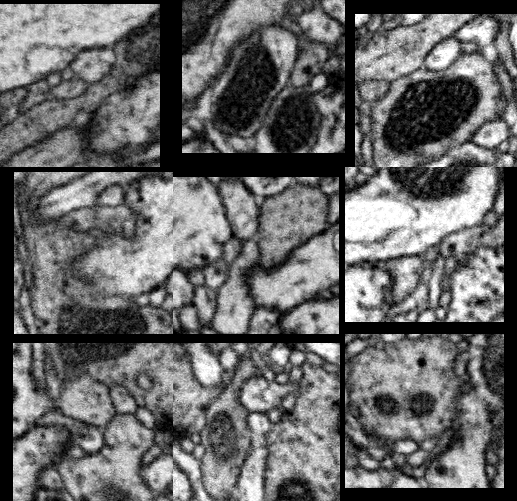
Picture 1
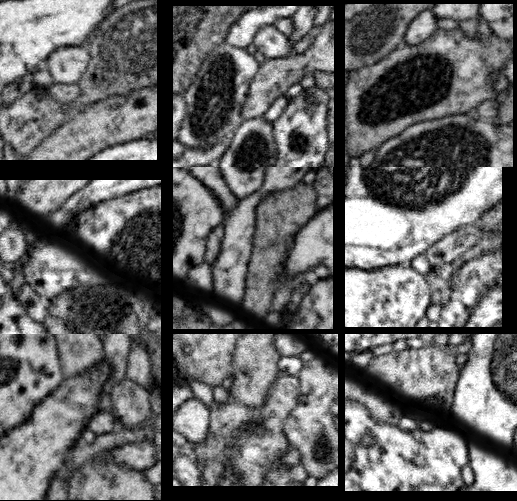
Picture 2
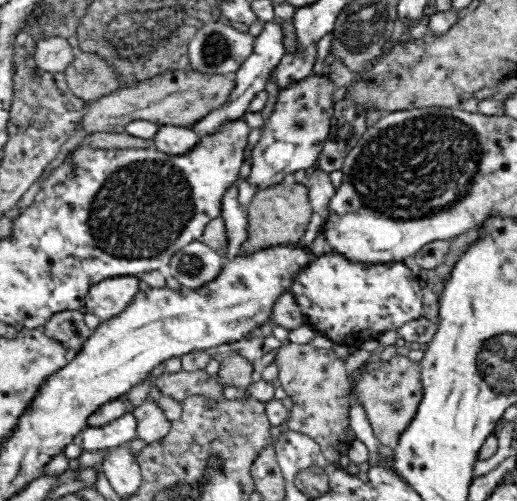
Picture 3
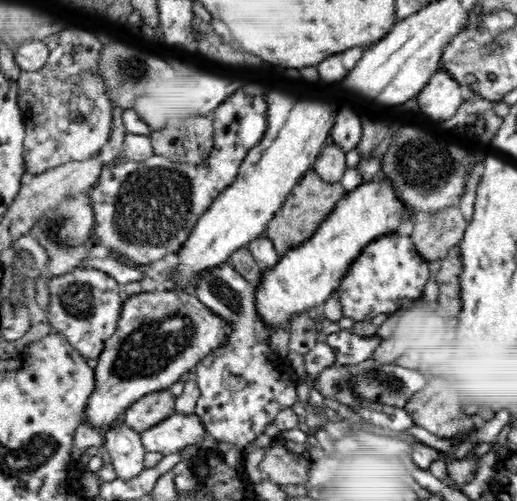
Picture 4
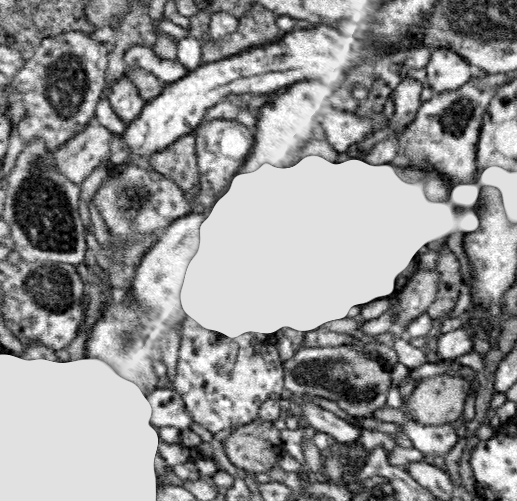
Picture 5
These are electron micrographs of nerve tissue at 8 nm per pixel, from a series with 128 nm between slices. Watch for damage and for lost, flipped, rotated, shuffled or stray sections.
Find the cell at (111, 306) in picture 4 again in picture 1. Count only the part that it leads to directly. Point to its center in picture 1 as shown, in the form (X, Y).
(173, 290)

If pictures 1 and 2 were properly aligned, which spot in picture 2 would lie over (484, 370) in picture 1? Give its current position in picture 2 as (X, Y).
(497, 372)

